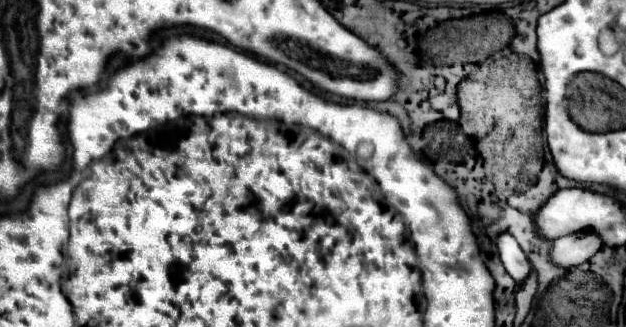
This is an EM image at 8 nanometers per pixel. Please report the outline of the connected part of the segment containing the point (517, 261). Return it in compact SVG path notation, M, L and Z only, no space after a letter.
M499 236L499 254L501 254L501 262L505 264L507 274L517 282L523 284L527 280L527 276L531 274L531 262L527 260L525 252L519 248L517 240L513 236Z

